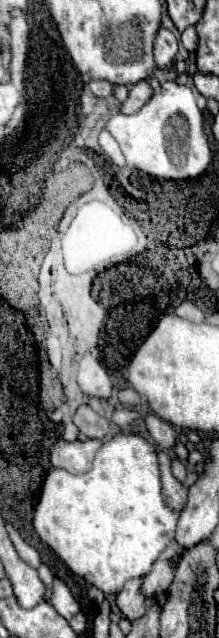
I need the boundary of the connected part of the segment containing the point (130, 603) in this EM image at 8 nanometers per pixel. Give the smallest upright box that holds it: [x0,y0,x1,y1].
[116,579,146,621]

